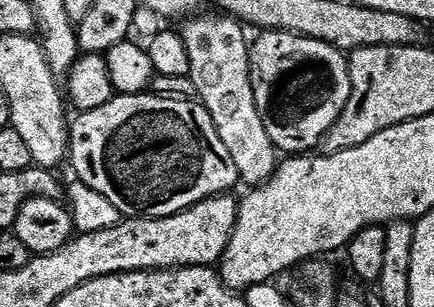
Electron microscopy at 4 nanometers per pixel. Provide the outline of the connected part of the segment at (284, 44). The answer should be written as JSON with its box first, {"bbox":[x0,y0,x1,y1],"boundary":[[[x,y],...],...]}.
{"bbox":[249,31,351,153],"boundary":[[[261,31],[258,36],[257,40],[254,38],[249,44],[249,72],[251,73],[251,89],[255,89],[255,105],[259,109],[259,117],[263,117],[263,125],[267,128],[267,137],[271,137],[271,141],[281,153],[309,153],[320,148],[325,135],[335,125],[335,121],[339,121],[339,117],[351,97],[348,58],[337,48],[306,35],[292,35],[289,31]]]}

